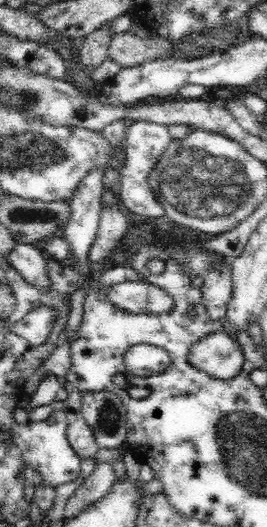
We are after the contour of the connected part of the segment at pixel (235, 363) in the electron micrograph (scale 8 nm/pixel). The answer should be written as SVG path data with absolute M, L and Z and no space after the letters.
M226 332L204 336L196 344L192 344L188 362L196 369L208 372L216 380L230 380L242 370L244 364L239 344Z

